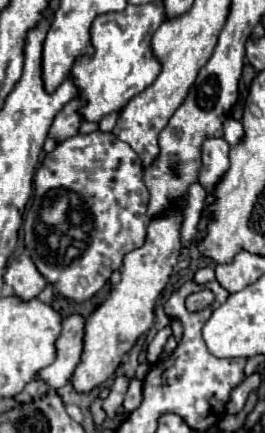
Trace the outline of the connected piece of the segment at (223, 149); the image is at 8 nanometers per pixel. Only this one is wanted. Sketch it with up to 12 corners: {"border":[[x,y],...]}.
{"border":[[207,138],[201,146],[199,182],[213,202],[211,188],[229,168],[229,144]]}

